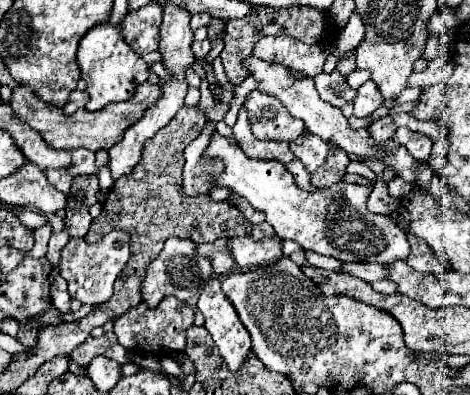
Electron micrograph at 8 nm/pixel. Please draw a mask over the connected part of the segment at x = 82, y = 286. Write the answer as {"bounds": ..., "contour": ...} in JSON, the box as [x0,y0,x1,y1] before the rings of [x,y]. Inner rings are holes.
{"bounds":[60,230,130,304],"contour":[[[112,230],[102,240],[88,244],[84,238],[70,238],[70,242],[62,250],[60,258],[60,276],[68,282],[68,290],[72,298],[82,304],[104,304],[112,296],[112,286],[120,270],[130,260],[130,234],[124,230]]]}

